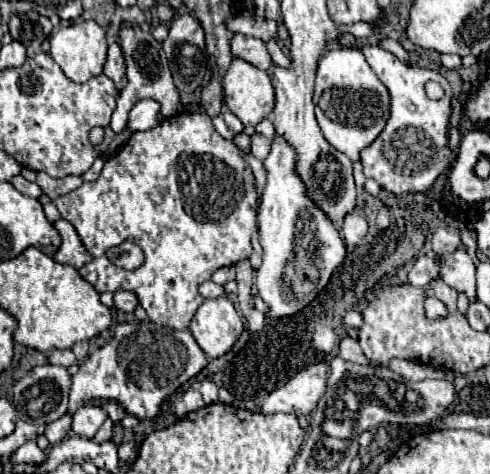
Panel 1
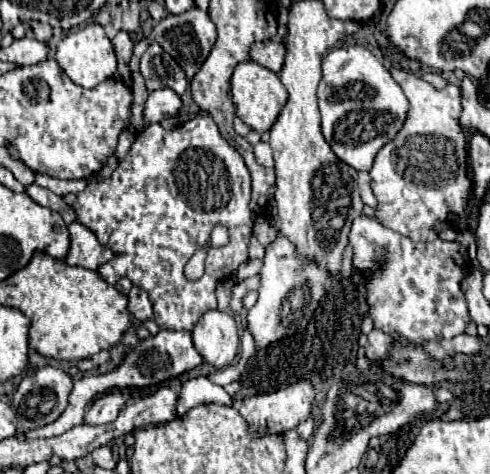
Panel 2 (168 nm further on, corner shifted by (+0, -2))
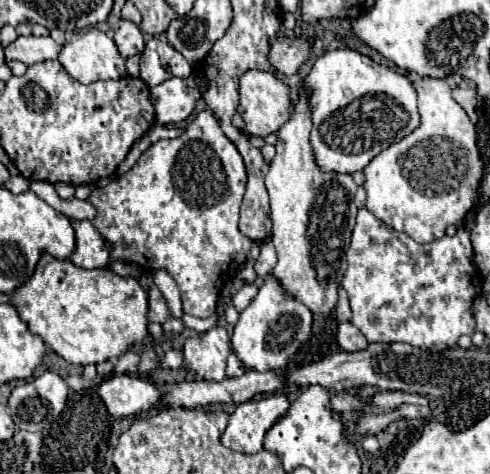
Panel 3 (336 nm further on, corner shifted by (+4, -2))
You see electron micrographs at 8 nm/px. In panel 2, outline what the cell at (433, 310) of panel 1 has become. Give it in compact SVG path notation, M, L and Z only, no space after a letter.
M361 215L351 226L349 244L353 246L353 270L361 270L365 280L373 328L391 336L403 336L413 344L455 338L465 332L471 316L461 280L471 266L461 256L461 244L457 240L413 242L381 226L375 218Z

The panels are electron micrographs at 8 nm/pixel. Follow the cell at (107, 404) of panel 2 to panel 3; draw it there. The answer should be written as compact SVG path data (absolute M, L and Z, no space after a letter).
M111 376L99 386L99 398L113 418L125 418L149 410L161 396L161 388L131 376Z

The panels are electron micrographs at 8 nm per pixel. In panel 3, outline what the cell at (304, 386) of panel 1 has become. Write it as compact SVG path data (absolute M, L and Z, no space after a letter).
M271 394L261 400L249 400L235 408L229 416L227 430L221 436L221 442L237 452L255 454L263 448L263 438L267 430L287 414L291 402L285 394Z

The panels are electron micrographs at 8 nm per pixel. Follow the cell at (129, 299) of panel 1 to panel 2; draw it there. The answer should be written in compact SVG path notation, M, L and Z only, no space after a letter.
M133 286L129 292L129 310L137 322L147 322L153 318L153 306L149 294L139 286Z

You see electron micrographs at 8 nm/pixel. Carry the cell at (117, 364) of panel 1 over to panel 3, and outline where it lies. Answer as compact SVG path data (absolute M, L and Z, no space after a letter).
M169 348L167 352L163 352L163 356L157 360L157 368L185 368L183 350Z

